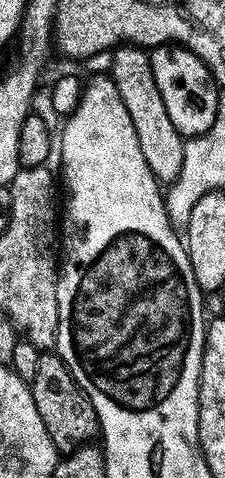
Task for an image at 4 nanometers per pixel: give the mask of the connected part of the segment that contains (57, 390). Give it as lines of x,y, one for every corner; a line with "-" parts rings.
57,351
42,352
36,369
36,378
32,378
28,383
32,398
36,402
36,410
44,421
44,427
48,429
48,438
52,438
52,446
56,446
58,453
71,452
82,444
99,439
100,429
96,410

